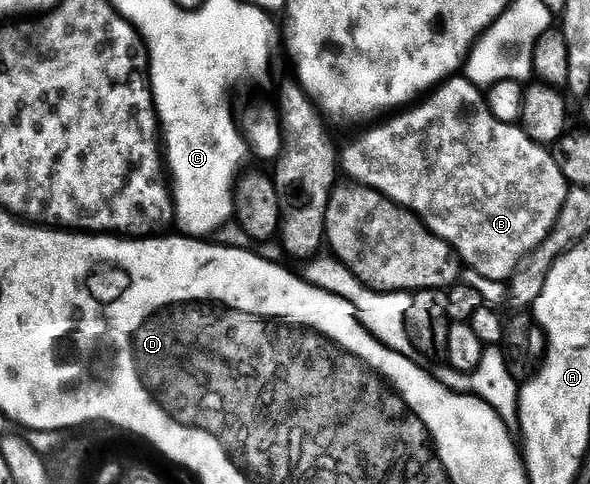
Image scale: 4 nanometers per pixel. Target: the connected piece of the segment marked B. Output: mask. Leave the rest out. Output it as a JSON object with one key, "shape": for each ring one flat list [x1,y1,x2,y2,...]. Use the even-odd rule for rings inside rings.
{"shape":[[456,76,447,79,442,86,430,91,418,104,388,117,382,124,375,124,364,138,353,143,347,151,341,154,341,170,350,181,358,182,361,186,368,186,377,192,381,192,389,200,397,205,412,210,426,226,441,240,451,245,452,250,459,256,460,263,464,267,475,270,481,276,489,276,489,280,507,282,511,280,521,264,526,263,529,257,549,237,551,230,557,224,561,215,562,206,565,204,569,189,569,183,557,168,554,153,548,147,533,141,522,125,514,122,502,122,493,116,493,112,487,107,484,91,475,86,466,76]]}

